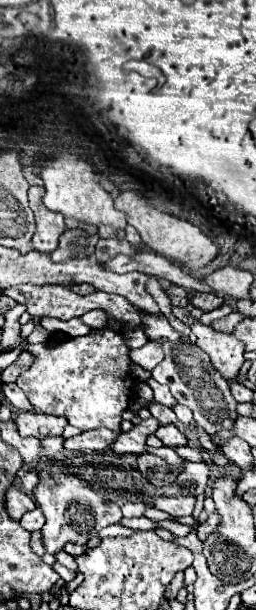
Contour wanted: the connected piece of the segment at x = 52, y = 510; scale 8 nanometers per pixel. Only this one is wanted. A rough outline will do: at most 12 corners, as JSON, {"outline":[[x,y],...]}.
{"outline":[[41,469],[47,553],[87,545],[123,519],[73,473]]}

